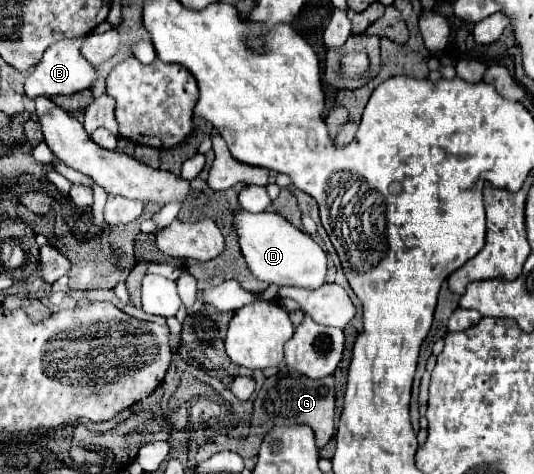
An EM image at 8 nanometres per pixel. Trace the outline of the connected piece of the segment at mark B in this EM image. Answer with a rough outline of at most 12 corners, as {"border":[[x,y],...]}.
{"border":[[85,38],[61,40],[25,80],[25,94],[91,90],[97,68],[81,54]]}

